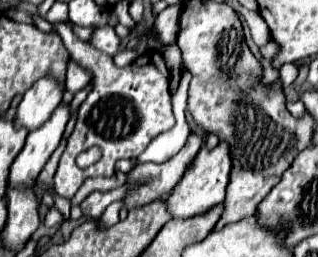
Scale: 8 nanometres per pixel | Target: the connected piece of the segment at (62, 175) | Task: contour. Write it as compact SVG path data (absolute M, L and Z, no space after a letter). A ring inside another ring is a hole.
M68 21L56 23L54 31L60 35L70 57L78 65L94 73L94 89L90 91L86 101L80 105L76 129L68 139L68 147L60 159L60 165L54 177L56 193L60 197L72 199L86 177L114 175L116 161L138 157L154 137L166 131L166 127L174 127L172 103L170 103L170 93L168 93L170 73L158 51L148 51L140 55L132 65L120 69L112 63L112 57L106 57L106 53L98 53L98 49L94 49L90 43L80 41L74 35L72 25ZM134 117L136 117L136 123L134 123ZM94 145L102 149L102 159L88 169L78 169L76 155Z

